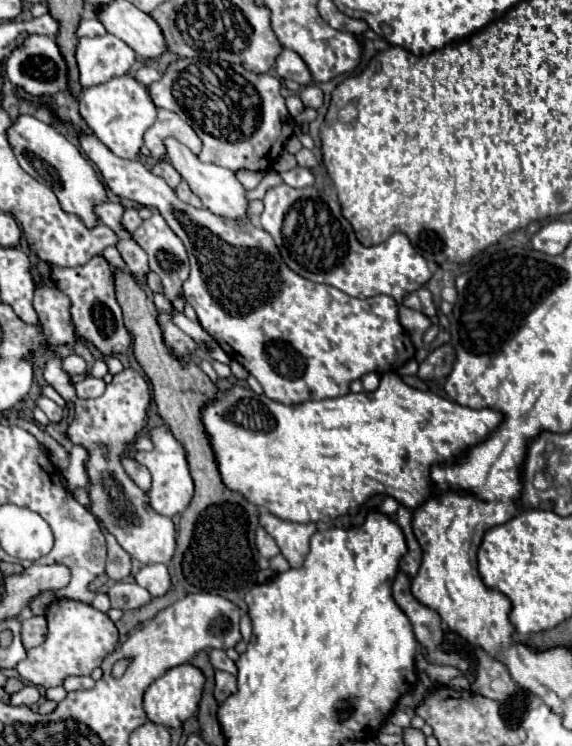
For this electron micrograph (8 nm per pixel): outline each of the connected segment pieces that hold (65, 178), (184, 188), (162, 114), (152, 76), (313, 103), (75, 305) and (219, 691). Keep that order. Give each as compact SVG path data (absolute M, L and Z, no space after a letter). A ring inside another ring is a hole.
M20 114L16 120L12 120L12 126L8 128L6 136L20 166L38 182L50 186L50 190L58 196L60 206L66 212L80 216L86 222L86 226L98 224L94 204L106 200L106 190L102 180L96 176L90 160L86 160L74 144L70 144L62 134L58 134L50 124L26 114Z
M182 180L180 184L178 184L178 188L176 188L176 194L178 194L178 198L180 200L184 200L186 204L192 204L194 208L200 208L202 206L202 202L200 202L200 198L188 188L188 184Z
M158 108L158 118L156 118L156 122L154 122L154 124L146 130L146 134L144 134L144 142L146 142L146 146L150 148L152 158L158 160L164 158L166 151L162 140L168 138L168 136L178 138L178 140L180 140L182 144L186 144L194 154L200 154L202 144L200 144L200 138L196 136L194 128L192 128L188 122L184 122L182 118L178 118L174 112L164 110L164 108Z
M140 66L138 72L136 72L136 80L140 80L140 82L146 84L146 86L154 84L156 80L160 80L160 76L162 76L162 74L160 74L156 68L152 68L152 66Z
M314 84L302 88L300 98L302 98L304 106L308 106L308 108L320 108L324 104L324 92L318 86L314 86Z
M98 254L90 262L76 268L60 268L52 264L48 266L50 266L48 280L54 282L60 288L60 292L64 292L70 298L70 320L72 320L76 338L92 342L104 356L126 352L132 344L132 336L124 326L122 308L114 292L112 270L106 258Z
M216 670L214 677L214 698L222 704L230 694L236 692L236 676L232 676L228 672L222 672L222 670Z

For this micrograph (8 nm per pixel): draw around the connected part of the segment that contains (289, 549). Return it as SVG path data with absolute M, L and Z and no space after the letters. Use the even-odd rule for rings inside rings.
M262 510L260 512L260 526L276 540L282 556L288 560L292 568L300 568L308 554L310 536L318 530L316 524L296 524L288 520L280 520L274 514Z

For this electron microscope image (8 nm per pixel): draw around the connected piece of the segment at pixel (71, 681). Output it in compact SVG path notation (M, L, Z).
M70 676L68 680L64 680L64 690L72 692L72 690L84 690L84 688L92 688L94 686L94 680L90 676Z

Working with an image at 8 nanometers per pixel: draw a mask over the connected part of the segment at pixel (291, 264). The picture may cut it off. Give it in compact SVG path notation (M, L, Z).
M280 184L280 186L272 186L266 192L262 202L264 202L264 212L260 216L260 226L274 238L274 242L280 250L280 256L288 264L288 268L292 268L296 274L304 276L306 280L330 284L354 298L370 298L376 294L386 294L386 296L392 296L394 300L402 302L404 294L418 290L432 276L426 266L424 256L420 256L412 248L408 236L404 236L402 232L392 234L386 242L376 244L376 246L360 244L356 240L356 234L352 232L352 228L346 224L348 220L344 220L338 196L332 188L316 188L316 186L292 188L288 184Z

